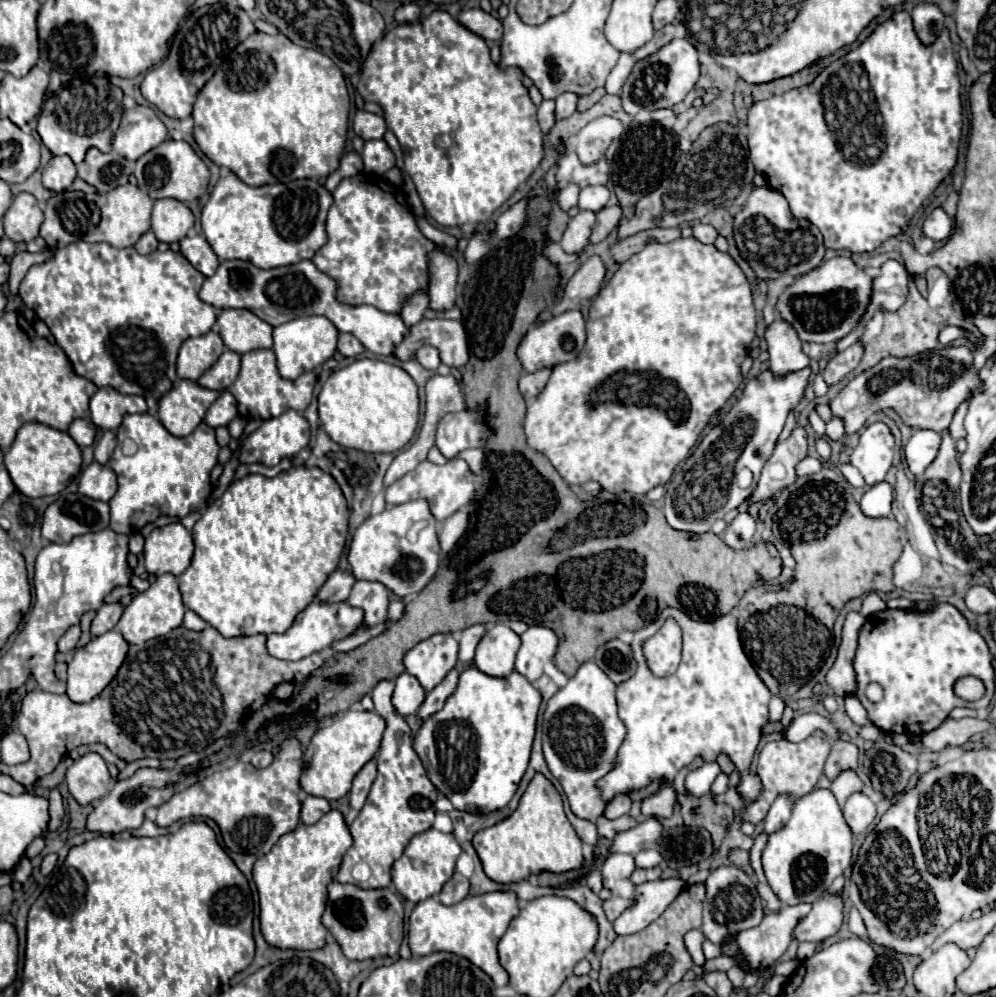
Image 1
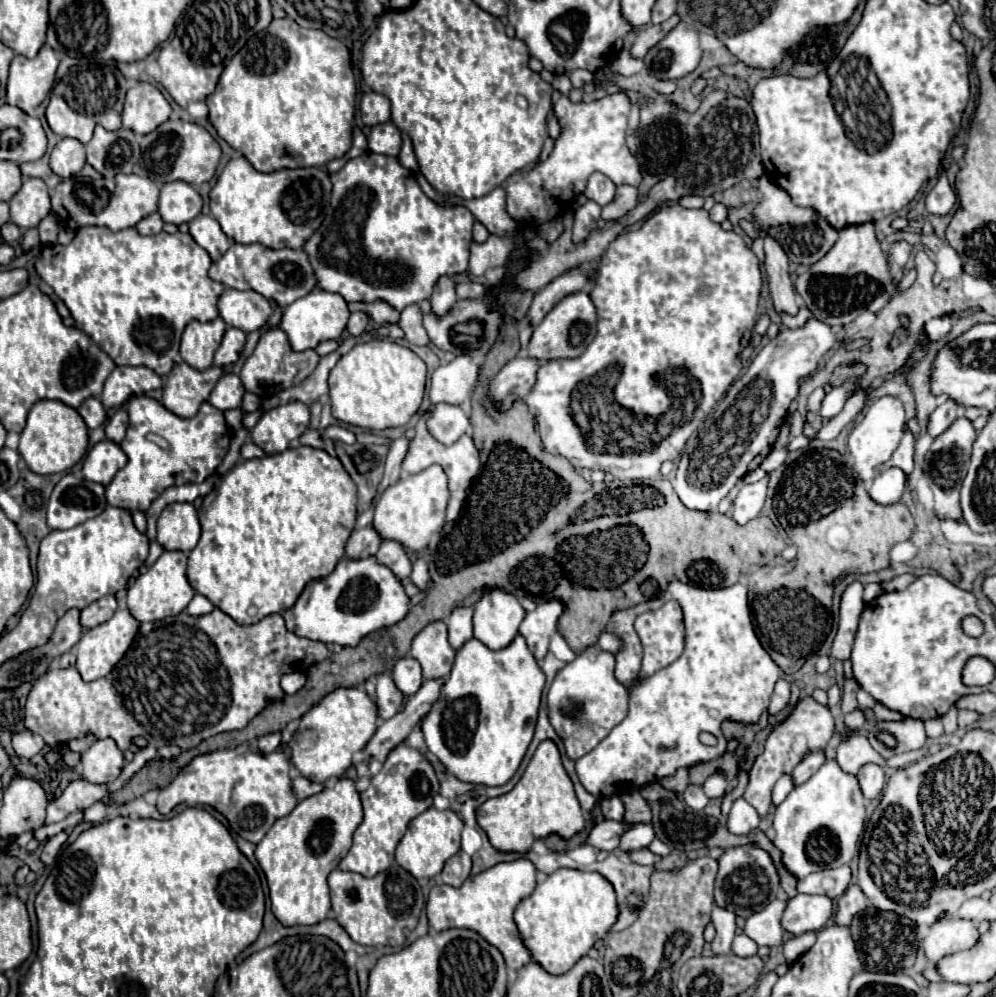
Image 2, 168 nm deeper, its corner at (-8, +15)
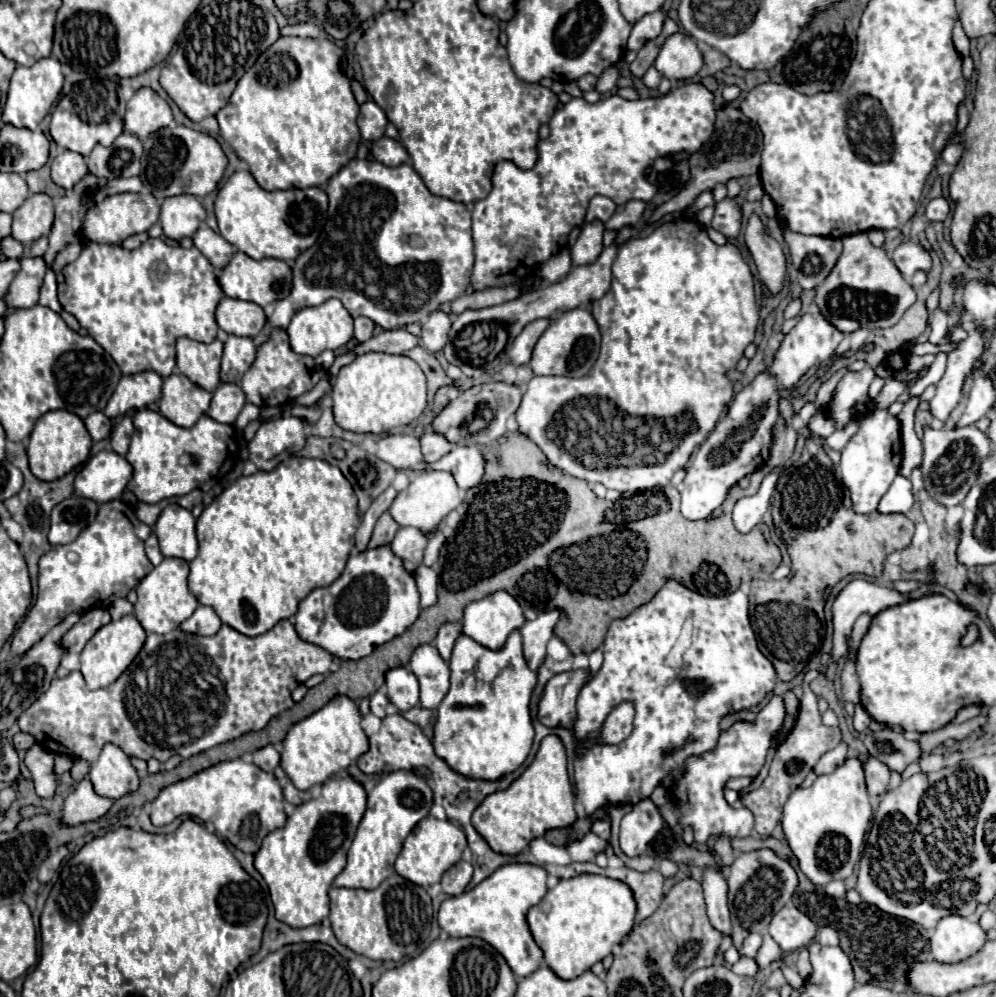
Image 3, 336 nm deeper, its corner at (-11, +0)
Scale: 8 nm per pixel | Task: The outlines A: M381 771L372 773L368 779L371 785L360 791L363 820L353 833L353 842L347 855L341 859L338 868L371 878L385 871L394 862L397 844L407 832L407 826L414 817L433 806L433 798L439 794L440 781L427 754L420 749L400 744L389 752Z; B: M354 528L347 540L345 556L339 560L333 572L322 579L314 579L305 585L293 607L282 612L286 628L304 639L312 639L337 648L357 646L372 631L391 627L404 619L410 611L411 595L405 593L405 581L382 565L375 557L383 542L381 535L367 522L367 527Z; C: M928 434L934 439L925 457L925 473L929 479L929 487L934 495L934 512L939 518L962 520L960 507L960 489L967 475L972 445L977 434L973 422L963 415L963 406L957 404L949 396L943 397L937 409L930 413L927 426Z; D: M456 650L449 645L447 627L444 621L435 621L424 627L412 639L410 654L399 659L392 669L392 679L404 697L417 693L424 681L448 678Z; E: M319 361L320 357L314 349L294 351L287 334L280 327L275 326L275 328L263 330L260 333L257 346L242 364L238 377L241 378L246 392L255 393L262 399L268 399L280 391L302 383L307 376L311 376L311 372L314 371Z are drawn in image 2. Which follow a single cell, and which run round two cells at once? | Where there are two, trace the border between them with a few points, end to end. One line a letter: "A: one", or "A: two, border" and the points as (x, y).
A: one
B: two, border (374, 555), (370, 554), (356, 558), (345, 556)
C: two, border (962, 415), (959, 415), (933, 438)
D: two, border (411, 654), (420, 665), (421, 675), (424, 680)
E: one

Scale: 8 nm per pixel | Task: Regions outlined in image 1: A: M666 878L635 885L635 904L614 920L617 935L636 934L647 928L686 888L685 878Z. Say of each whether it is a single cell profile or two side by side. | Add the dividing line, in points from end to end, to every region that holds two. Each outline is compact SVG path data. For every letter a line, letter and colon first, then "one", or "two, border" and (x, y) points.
A: one

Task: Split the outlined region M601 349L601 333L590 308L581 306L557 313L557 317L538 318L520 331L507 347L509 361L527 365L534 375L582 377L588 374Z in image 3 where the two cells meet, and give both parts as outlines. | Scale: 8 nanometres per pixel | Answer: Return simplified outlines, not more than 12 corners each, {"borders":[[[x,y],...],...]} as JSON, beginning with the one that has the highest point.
{"borders":[[[590,308],[557,313],[528,367],[582,377],[601,349]],[[538,318],[507,347],[509,361],[528,365],[540,336],[552,322]]]}

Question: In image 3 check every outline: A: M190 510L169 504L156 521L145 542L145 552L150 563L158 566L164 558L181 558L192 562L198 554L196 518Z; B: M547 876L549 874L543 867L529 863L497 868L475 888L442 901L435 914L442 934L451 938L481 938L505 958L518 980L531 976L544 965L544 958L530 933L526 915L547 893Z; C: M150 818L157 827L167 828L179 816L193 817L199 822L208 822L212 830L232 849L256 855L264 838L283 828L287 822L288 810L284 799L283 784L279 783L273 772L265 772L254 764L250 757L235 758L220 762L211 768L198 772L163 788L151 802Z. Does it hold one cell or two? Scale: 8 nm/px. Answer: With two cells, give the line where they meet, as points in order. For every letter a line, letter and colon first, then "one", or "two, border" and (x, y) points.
A: two, border (153, 529), (159, 551), (165, 557)
B: one
C: one

